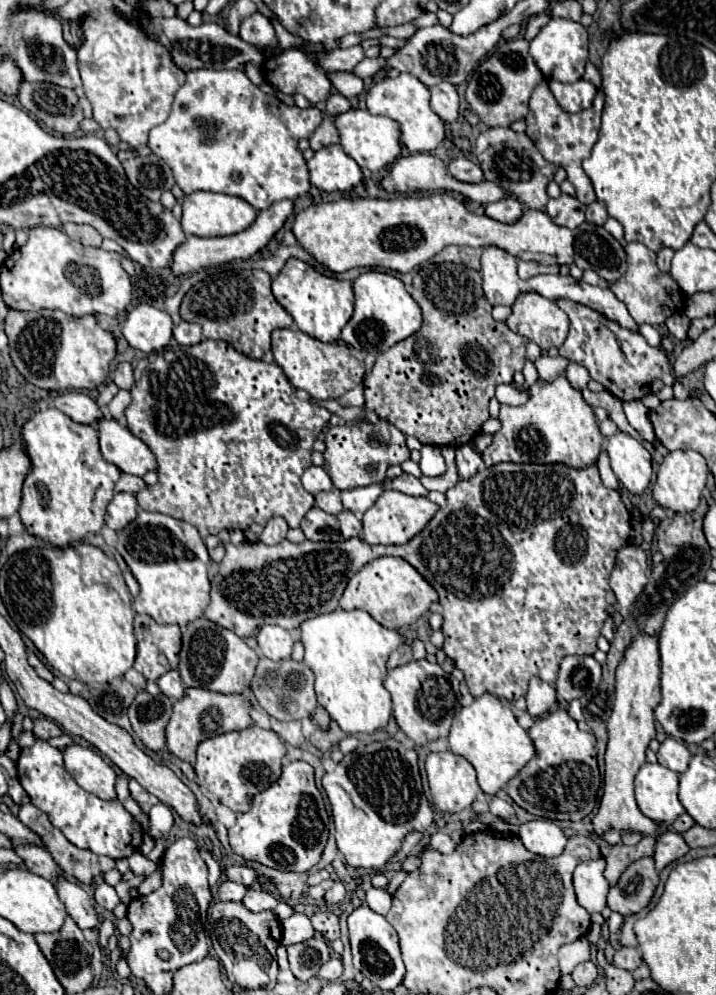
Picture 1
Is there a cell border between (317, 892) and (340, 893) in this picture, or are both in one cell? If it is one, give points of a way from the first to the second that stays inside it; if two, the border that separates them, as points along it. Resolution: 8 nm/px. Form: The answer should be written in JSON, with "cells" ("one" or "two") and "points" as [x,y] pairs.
{"cells":"two","points":[[322,903],[324,895],[334,886],[335,879]]}

